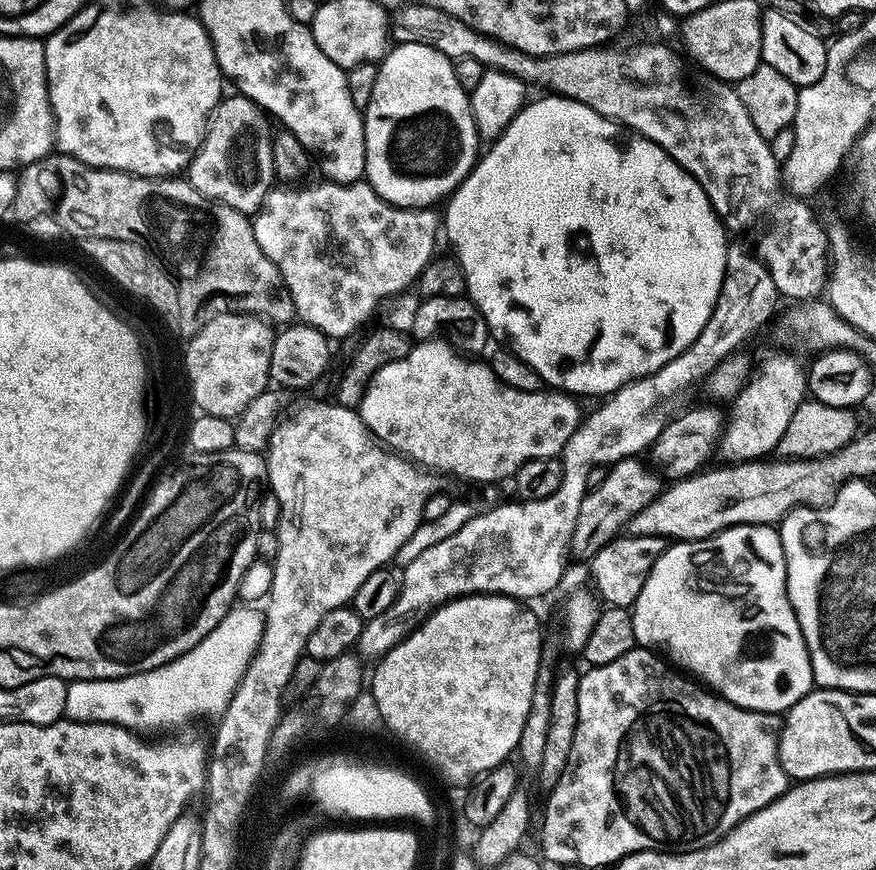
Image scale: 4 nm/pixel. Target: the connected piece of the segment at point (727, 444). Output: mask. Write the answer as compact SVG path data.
M772 356L765 362L760 373L744 385L744 389L731 401L732 413L728 421L723 421L722 431L718 437L718 456L724 462L747 462L759 460L775 453L782 442L782 434L786 434L786 426L790 426L790 418L794 418L794 410L806 399L805 369L790 356Z

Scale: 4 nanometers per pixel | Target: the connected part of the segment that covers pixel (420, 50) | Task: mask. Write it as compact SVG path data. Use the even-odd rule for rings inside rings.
M397 43L379 61L374 94L370 94L370 103L362 115L366 142L364 176L387 204L395 204L398 208L436 206L440 199L441 203L451 196L471 174L482 148L474 126L472 102L469 93L464 92L458 82L455 63L425 44Z

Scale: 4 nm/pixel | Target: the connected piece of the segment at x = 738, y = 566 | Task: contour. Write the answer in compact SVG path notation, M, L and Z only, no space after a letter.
M739 524L733 528L722 530L705 540L681 540L669 543L667 550L662 554L662 558L658 558L658 562L654 562L654 566L642 586L642 590L636 595L631 614L634 630L636 631L636 643L639 647L651 648L657 653L666 654L667 659L677 669L691 674L697 681L703 682L716 695L723 696L731 704L737 704L755 712L783 714L789 708L793 708L814 687L812 663L810 662L808 647L802 638L802 630L798 626L798 618L794 614L792 603L788 597L786 558L782 550L780 533L773 525Z

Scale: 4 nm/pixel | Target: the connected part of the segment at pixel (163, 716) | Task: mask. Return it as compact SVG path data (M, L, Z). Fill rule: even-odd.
M233 606L229 612L186 654L158 666L154 670L139 672L133 676L123 676L117 680L74 680L66 690L66 706L64 716L70 720L97 720L99 724L120 724L140 734L156 732L159 728L176 728L187 720L196 720L199 716L218 718L226 710L238 682L242 682L242 674L246 674L246 666L254 658L264 633L264 617L252 606Z

